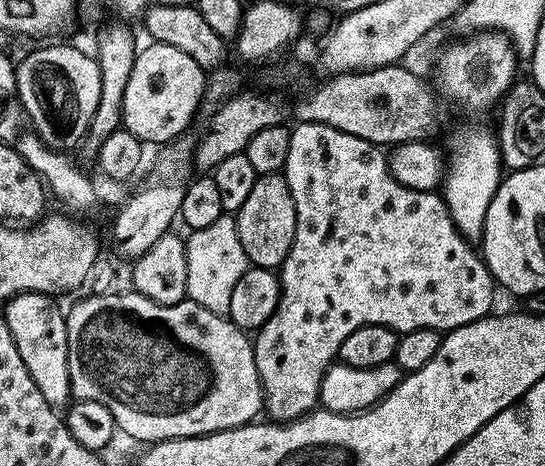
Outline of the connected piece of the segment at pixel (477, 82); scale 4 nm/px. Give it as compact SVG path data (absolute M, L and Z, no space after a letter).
M495 30L469 36L472 36L469 40L448 44L441 50L436 60L436 84L441 94L449 96L456 104L481 104L484 108L495 109L517 79L516 49L507 35Z

